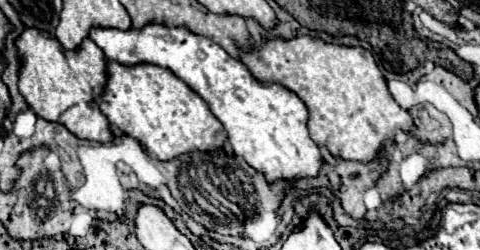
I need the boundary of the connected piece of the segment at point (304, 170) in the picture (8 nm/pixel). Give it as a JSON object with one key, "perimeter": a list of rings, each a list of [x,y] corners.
{"perimeter":[[[147,24],[143,30],[131,28],[127,32],[93,28],[89,38],[109,60],[117,60],[125,66],[153,64],[167,68],[181,78],[209,104],[211,112],[223,124],[235,156],[261,172],[269,184],[279,178],[299,182],[303,178],[319,176],[323,154],[307,132],[309,114],[301,98],[279,84],[263,86],[243,62],[231,58],[213,40],[197,36],[187,28],[167,28],[165,24]]]}

